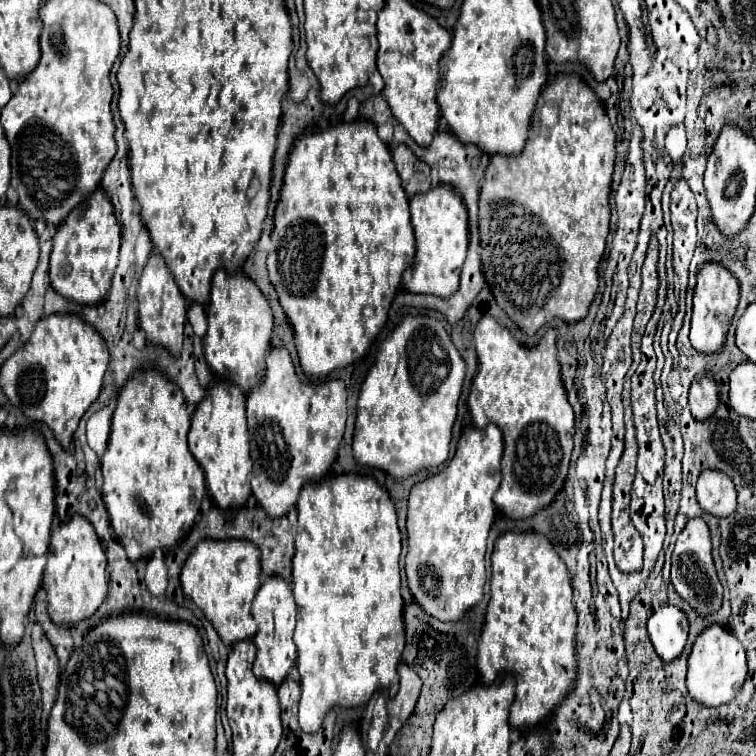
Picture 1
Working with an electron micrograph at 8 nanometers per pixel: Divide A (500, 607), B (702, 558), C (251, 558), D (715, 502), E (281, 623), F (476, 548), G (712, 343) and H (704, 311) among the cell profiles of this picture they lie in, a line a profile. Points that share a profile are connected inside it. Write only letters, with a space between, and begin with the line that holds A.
A
B
C
D
E
F
G H

